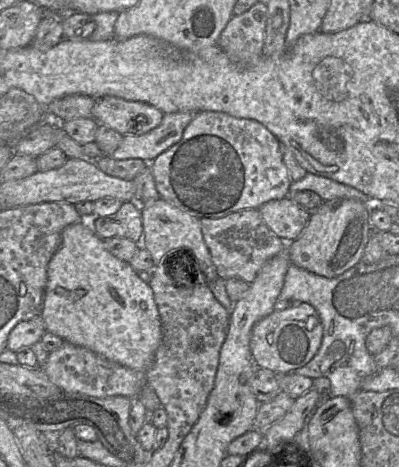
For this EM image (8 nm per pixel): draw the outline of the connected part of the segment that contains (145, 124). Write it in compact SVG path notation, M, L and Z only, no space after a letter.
M115 96L95 99L92 118L125 136L138 136L156 128L164 113L139 101L128 101Z

